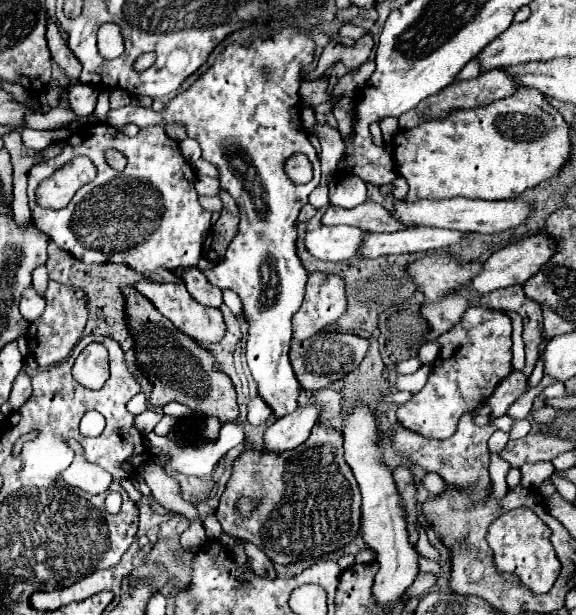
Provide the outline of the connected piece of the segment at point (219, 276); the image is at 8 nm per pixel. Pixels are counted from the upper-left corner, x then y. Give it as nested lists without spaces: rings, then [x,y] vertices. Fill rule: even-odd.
[[[284,24],[273,29],[271,38],[266,40],[256,38],[252,40],[250,46],[228,44],[218,54],[216,62],[188,90],[172,98],[160,112],[154,112],[152,108],[140,108],[140,112],[136,112],[136,108],[124,106],[118,110],[110,110],[106,120],[110,126],[122,126],[126,122],[132,122],[140,128],[148,126],[166,128],[168,124],[182,124],[186,136],[194,138],[200,144],[202,158],[218,168],[220,186],[226,192],[230,192],[230,196],[236,200],[242,218],[240,218],[240,230],[226,250],[224,262],[214,270],[206,272],[206,278],[214,286],[222,290],[232,288],[240,296],[242,310],[248,320],[248,348],[246,348],[248,368],[258,384],[260,398],[266,400],[276,418],[294,412],[298,408],[298,396],[300,396],[300,384],[288,360],[290,338],[292,338],[292,316],[298,312],[304,300],[304,286],[308,278],[300,258],[296,256],[296,218],[300,208],[308,202],[310,192],[320,182],[320,160],[300,122],[302,102],[298,88],[302,72],[314,62],[314,56],[316,56],[316,44],[310,30]],[[298,152],[306,154],[308,160],[312,162],[314,178],[306,184],[294,184],[284,172],[284,162]]]

